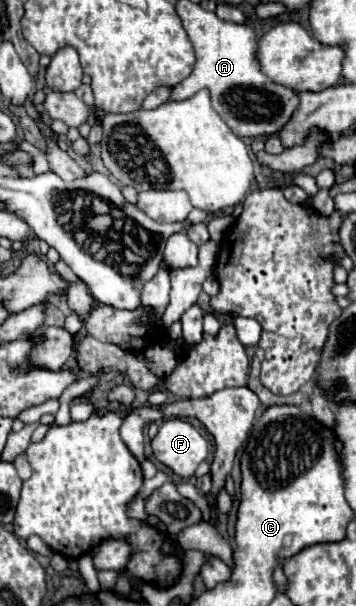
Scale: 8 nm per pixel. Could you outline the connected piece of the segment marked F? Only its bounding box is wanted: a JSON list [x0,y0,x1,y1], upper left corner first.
[152,418,208,478]

